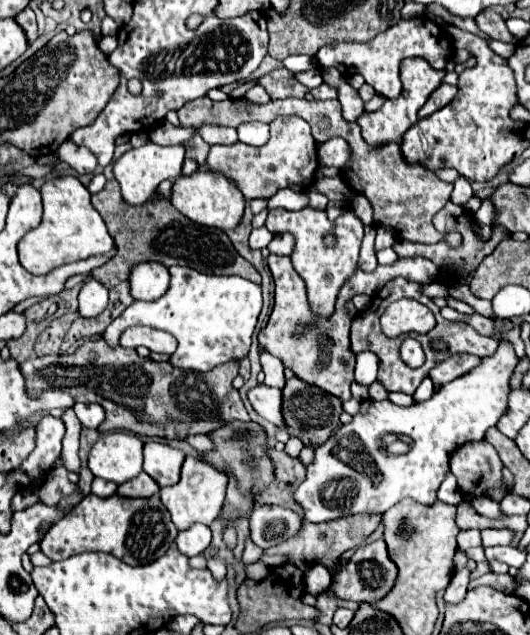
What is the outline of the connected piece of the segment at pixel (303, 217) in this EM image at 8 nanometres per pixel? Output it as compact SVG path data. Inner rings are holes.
M276 208L276 210L270 210L266 228L272 234L290 232L296 236L296 250L292 254L292 264L294 264L296 272L302 276L302 280L306 282L310 308L312 308L314 316L330 318L334 314L334 304L336 304L340 288L344 286L346 280L350 280L354 276L354 270L358 266L360 244L364 238L362 222L352 214L352 210L346 210L334 222L330 222L324 210L304 208L298 212L290 212L284 208ZM326 234L334 234L336 242L332 246L324 244Z

